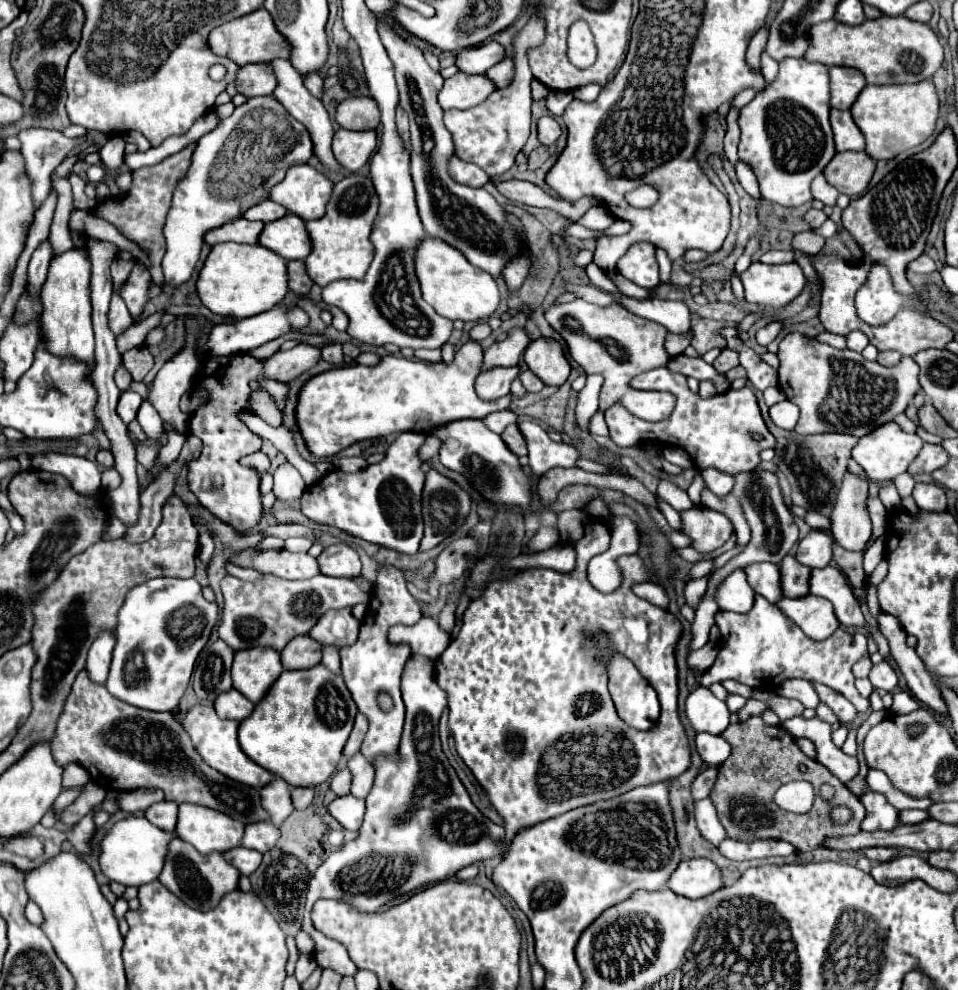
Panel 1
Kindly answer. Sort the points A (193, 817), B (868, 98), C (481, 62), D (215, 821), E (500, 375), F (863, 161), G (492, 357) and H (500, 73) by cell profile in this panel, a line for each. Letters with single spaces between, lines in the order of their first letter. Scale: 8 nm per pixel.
A D
B
C
E
F
G
H

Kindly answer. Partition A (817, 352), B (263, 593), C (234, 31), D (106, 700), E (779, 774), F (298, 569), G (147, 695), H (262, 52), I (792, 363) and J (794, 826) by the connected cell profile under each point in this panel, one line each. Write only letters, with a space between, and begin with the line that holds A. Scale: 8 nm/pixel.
A I
B
C H
D
E J
F
G

